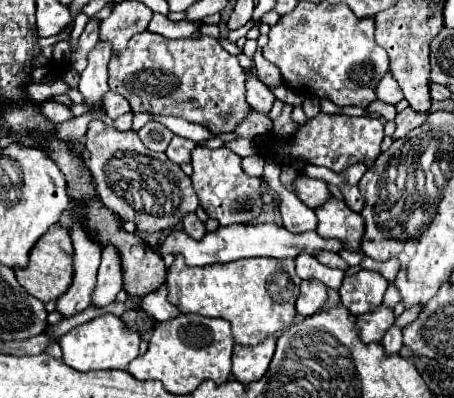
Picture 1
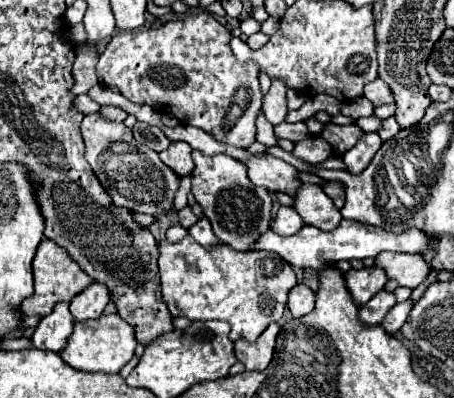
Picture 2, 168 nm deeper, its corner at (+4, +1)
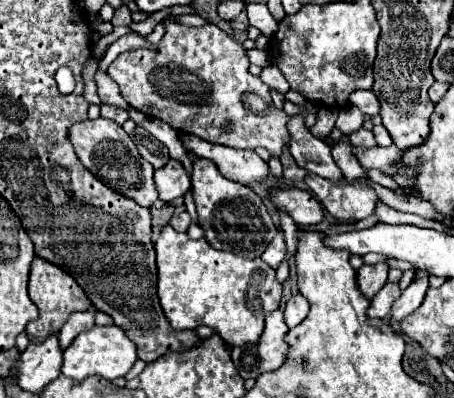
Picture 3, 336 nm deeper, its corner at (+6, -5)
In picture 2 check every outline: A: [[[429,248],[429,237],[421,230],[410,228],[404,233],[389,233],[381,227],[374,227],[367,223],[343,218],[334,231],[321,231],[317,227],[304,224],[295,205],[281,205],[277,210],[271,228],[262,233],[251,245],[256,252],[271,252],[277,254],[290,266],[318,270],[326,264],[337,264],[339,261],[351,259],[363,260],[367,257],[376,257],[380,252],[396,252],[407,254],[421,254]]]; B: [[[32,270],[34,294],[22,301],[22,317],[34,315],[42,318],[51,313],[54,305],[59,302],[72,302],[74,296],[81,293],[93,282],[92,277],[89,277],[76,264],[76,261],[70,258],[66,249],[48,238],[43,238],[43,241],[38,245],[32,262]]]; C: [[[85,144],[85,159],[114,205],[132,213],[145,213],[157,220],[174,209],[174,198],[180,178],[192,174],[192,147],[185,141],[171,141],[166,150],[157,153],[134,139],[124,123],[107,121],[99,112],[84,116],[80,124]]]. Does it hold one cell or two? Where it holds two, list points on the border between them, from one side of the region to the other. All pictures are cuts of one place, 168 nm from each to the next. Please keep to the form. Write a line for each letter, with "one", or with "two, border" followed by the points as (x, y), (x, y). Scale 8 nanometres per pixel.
A: two, border (304, 226), (294, 234), (289, 235), (282, 235), (270, 228)
B: one
C: two, border (159, 154), (159, 158), (180, 177)

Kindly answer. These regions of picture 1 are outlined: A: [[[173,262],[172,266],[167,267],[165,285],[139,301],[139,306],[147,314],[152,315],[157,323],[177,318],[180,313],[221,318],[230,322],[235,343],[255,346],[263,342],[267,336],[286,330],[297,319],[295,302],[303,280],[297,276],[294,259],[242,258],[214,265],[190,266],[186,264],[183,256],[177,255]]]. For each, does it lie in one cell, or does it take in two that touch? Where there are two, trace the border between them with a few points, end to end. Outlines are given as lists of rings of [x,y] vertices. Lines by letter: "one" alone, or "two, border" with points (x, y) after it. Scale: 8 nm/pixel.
A: two, border (165, 285), (166, 298), (180, 312)

